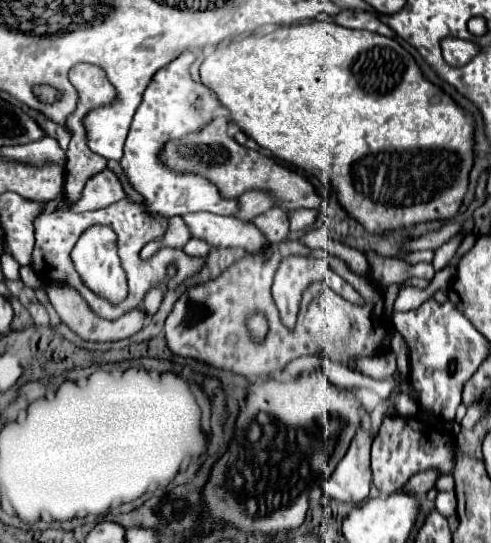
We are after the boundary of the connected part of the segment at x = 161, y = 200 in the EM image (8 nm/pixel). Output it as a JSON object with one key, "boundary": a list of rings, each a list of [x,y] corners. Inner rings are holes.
{"boundary":[[[184,52],[178,60],[172,60],[166,68],[154,74],[154,80],[148,84],[142,104],[138,106],[128,140],[126,150],[120,160],[128,180],[132,186],[144,196],[144,204],[164,216],[182,216],[186,212],[214,212],[214,214],[236,214],[238,200],[222,198],[218,188],[204,176],[192,172],[174,172],[166,164],[160,162],[160,152],[166,142],[180,140],[192,132],[198,132],[208,122],[212,122],[214,112],[222,106],[214,92],[204,86],[202,82],[194,82],[190,74],[190,66],[194,64],[196,56],[192,52]],[[190,192],[190,196],[186,196]]]}

